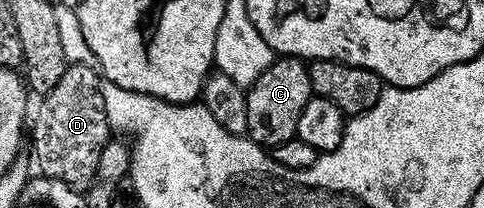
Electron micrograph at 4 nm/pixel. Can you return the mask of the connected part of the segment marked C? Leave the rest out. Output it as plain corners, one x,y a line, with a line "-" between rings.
280,56
247,89
247,137
265,150
277,148
282,142
296,139
298,114
313,96
308,64
295,56

